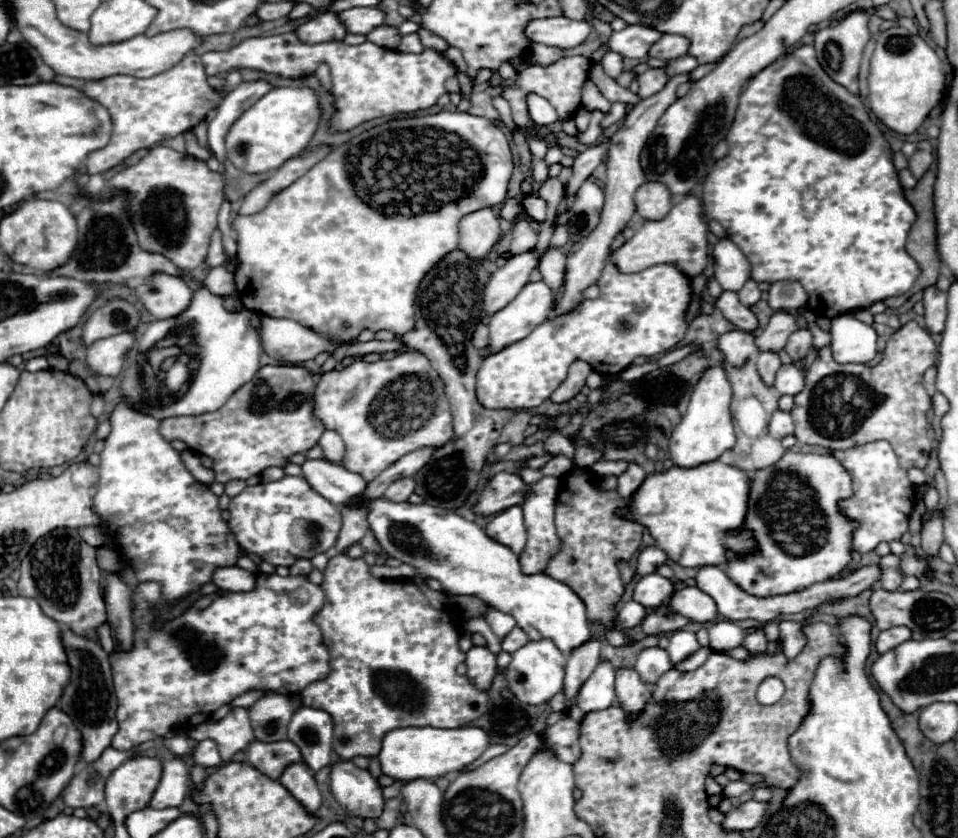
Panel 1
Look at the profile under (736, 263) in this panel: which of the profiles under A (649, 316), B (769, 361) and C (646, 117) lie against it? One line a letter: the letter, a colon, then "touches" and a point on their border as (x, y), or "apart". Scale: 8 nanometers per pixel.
A: apart
B: apart
C: apart

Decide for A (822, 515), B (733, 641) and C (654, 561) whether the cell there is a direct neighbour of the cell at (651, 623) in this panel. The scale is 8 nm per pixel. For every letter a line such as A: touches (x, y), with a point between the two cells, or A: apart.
A: apart
B: apart
C: apart

